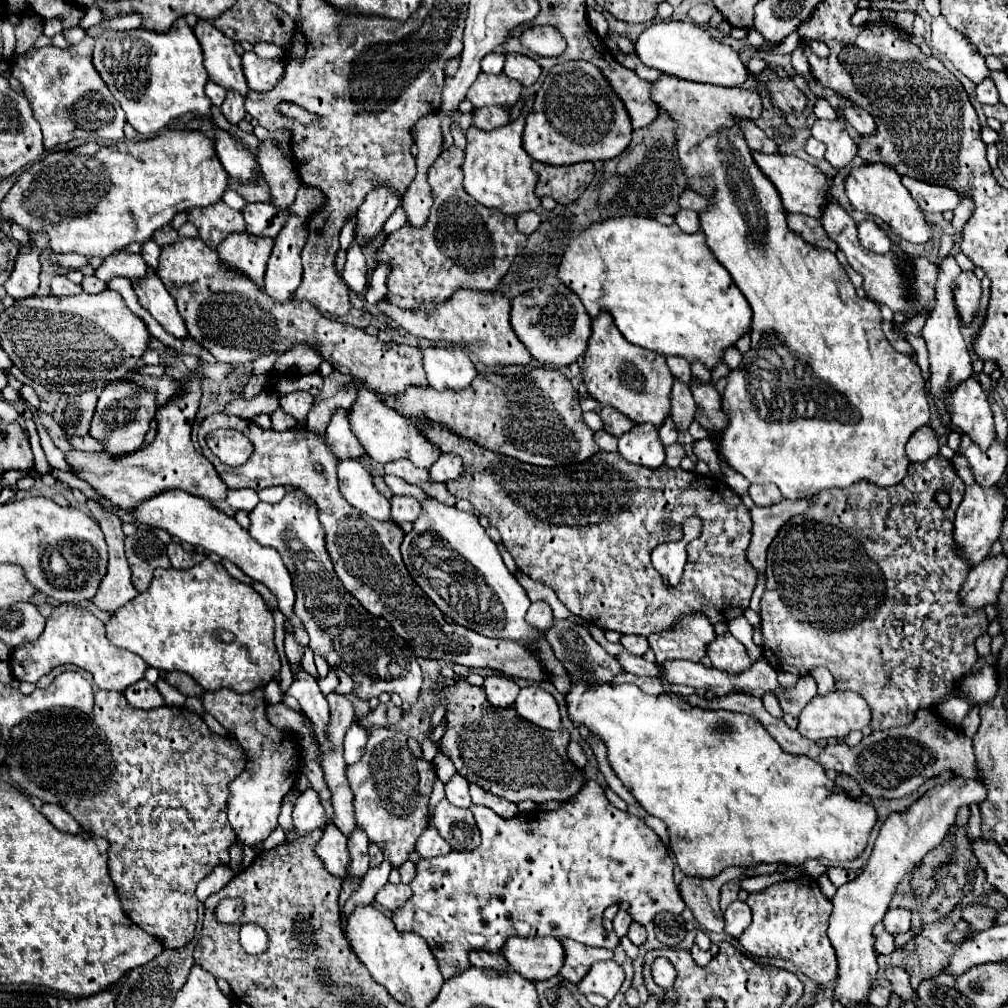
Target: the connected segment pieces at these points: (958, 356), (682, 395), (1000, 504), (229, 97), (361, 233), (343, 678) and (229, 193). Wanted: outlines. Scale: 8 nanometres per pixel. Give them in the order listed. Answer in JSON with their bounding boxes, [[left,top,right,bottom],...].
[[922,255,972,423],[672,379,696,431],[952,455,1006,565],[220,89,246,125],[356,185,400,243],[331,666,354,695],[222,189,246,211]]

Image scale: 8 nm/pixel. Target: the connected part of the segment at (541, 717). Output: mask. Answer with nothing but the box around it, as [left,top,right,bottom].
[514,687,560,731]

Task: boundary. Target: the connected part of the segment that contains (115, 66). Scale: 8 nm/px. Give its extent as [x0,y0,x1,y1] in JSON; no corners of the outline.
[94,19,212,137]

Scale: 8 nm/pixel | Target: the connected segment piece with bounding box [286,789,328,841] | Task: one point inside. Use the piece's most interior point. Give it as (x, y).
(308, 814)

